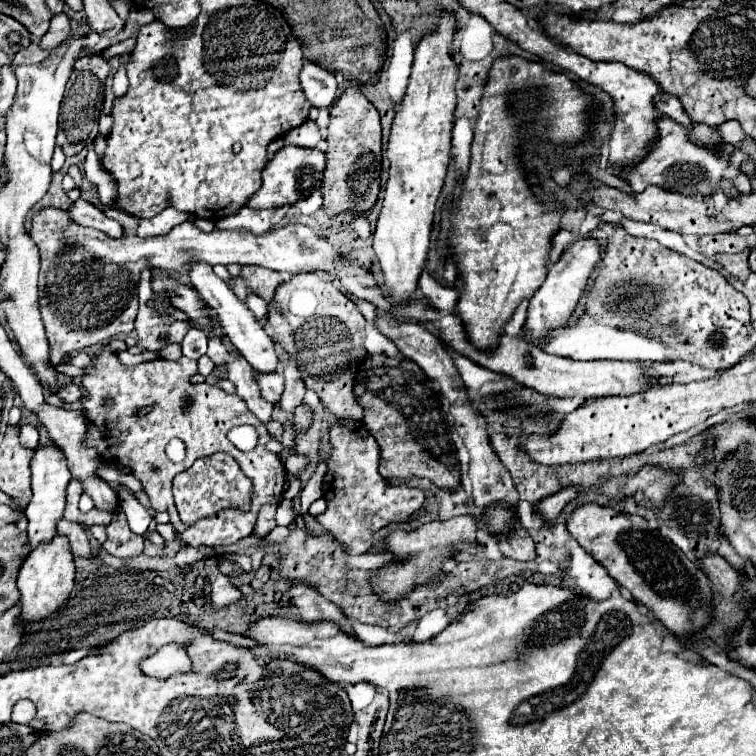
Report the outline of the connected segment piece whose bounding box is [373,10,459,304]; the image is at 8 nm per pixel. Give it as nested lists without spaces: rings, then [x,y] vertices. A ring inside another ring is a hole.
[[[441,10],[435,28],[417,42],[409,86],[393,118],[387,144],[391,170],[383,196],[383,208],[373,232],[373,250],[383,270],[383,288],[387,298],[395,304],[409,300],[417,290],[417,282],[427,260],[435,204],[451,160],[451,130],[457,106],[455,84],[459,68],[449,52],[455,34],[455,14]]]

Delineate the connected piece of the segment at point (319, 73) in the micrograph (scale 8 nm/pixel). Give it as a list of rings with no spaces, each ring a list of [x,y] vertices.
[[[305,62],[301,70],[301,88],[315,108],[329,108],[335,104],[337,94],[337,82],[335,76],[327,70],[321,70],[321,66]]]

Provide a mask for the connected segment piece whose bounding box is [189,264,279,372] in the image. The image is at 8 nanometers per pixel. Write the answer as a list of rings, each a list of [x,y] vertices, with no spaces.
[[[193,264],[189,276],[191,276],[193,288],[201,294],[201,298],[207,302],[207,306],[217,312],[217,318],[219,318],[219,322],[223,326],[223,332],[229,336],[233,346],[245,356],[245,360],[253,366],[253,370],[257,370],[257,372],[273,372],[277,368],[279,358],[275,354],[275,346],[273,346],[271,338],[265,334],[263,326],[257,322],[253,312],[231,292],[231,288],[223,280],[219,280],[213,274],[209,264]]]

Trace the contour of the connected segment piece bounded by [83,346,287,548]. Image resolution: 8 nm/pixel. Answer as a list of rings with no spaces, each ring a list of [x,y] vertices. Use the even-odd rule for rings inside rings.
[[[103,346],[97,354],[95,362],[89,366],[87,374],[83,376],[83,414],[87,416],[87,442],[97,448],[97,452],[105,460],[119,460],[123,466],[131,468],[131,474],[141,480],[143,490],[149,492],[149,502],[155,510],[167,510],[171,516],[171,524],[175,532],[179,532],[181,542],[187,546],[231,546],[239,542],[245,536],[253,534],[259,508],[265,504],[279,504],[283,498],[283,484],[287,470],[281,462],[281,458],[267,450],[267,442],[271,436],[267,434],[267,428],[251,416],[247,404],[239,400],[235,394],[227,394],[225,390],[211,386],[207,382],[203,384],[191,384],[189,378],[195,374],[195,360],[189,360],[187,356],[181,356],[179,360],[153,360],[137,366],[123,366],[115,358],[115,354]],[[103,398],[113,398],[111,408],[103,408]],[[153,404],[151,410],[145,414],[133,414],[131,410],[141,410],[145,406]],[[239,424],[251,424],[257,434],[259,442],[251,452],[241,452],[227,440],[227,432],[233,426]],[[171,438],[179,438],[187,446],[187,456],[181,464],[173,464],[165,458],[165,446]],[[215,452],[225,452],[237,460],[245,476],[253,482],[253,502],[249,512],[237,512],[237,510],[221,510],[215,516],[207,520],[199,520],[193,526],[183,526],[173,502],[171,494],[171,480],[175,474],[187,470],[197,458],[211,456]]]

